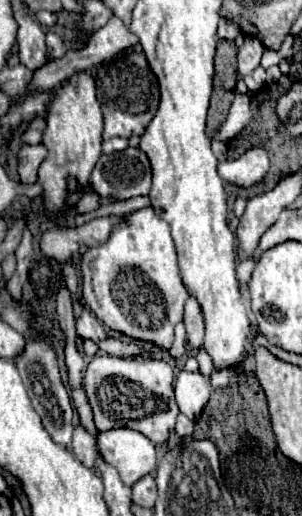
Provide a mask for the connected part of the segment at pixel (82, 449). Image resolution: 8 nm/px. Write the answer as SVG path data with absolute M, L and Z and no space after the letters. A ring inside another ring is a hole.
M80 423L76 425L74 435L72 435L72 453L86 467L94 467L94 461L96 461L96 437L92 437L92 433L88 433Z

